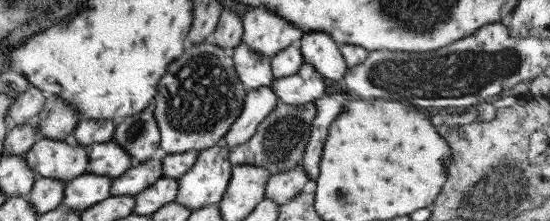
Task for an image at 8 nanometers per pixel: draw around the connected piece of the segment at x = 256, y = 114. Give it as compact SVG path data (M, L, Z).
M270 86L247 91L240 114L229 126L219 144L228 149L238 146L238 144L244 144L254 134L258 124L270 114L271 110L274 110L277 103L278 98L276 98L276 94L272 94Z

